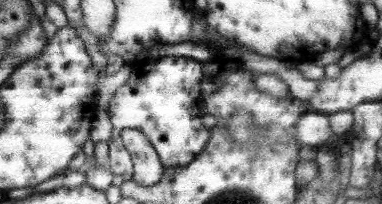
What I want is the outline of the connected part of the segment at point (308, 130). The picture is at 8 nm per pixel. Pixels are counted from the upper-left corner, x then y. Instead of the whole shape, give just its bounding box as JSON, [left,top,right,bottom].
[296,111,334,146]

